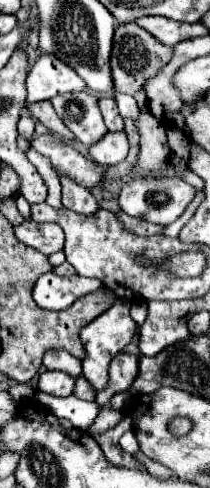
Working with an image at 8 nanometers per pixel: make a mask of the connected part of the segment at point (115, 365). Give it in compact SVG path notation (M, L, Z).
M118 353L110 363L110 385L96 393L96 403L106 405L110 397L119 391L130 391L134 379L138 377L138 357L130 353Z

